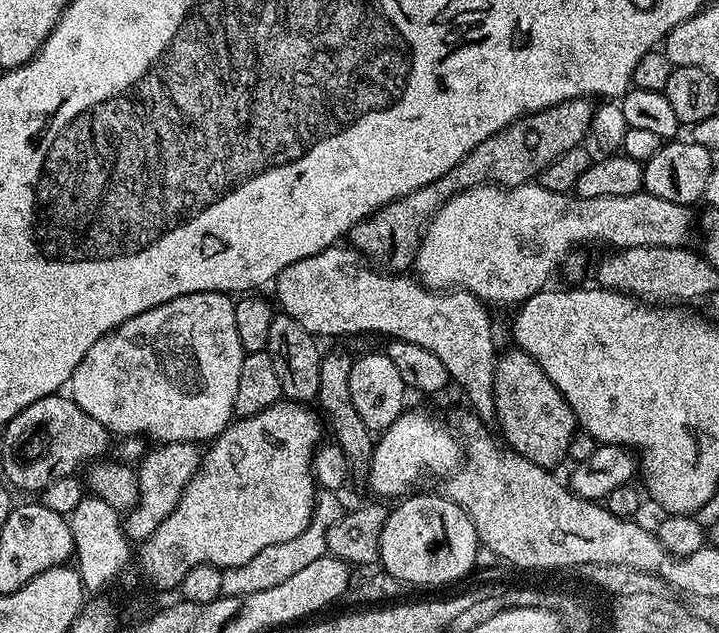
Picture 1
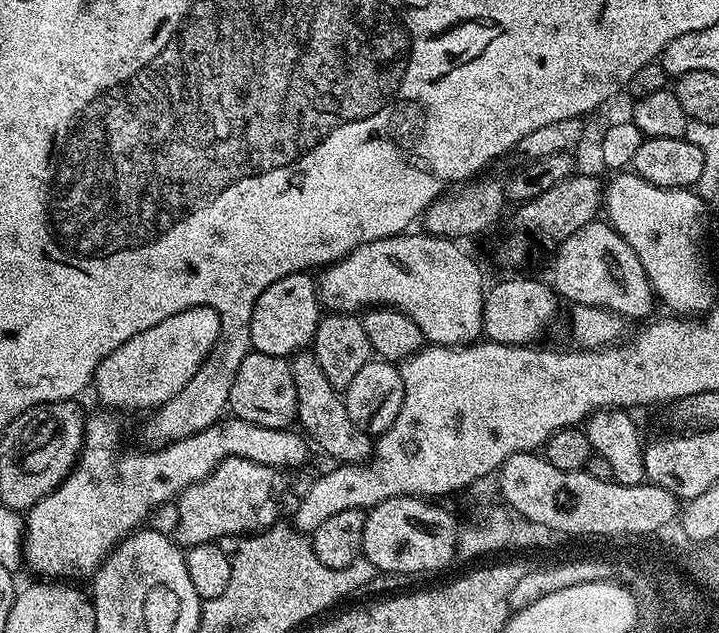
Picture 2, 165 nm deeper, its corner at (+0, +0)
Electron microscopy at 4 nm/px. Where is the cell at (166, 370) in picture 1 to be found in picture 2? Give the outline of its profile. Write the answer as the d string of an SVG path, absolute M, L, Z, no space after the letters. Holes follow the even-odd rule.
M191 308L166 317L158 326L134 334L96 368L94 389L103 407L155 410L174 398L211 352L218 338L218 313L212 308Z

